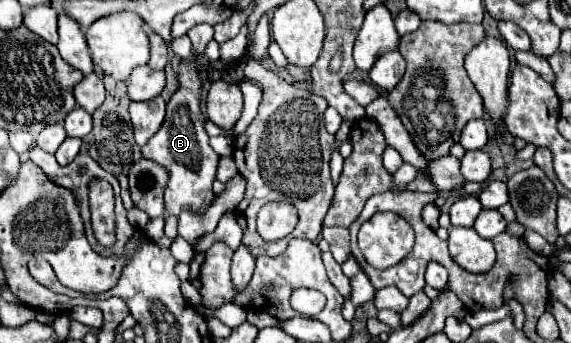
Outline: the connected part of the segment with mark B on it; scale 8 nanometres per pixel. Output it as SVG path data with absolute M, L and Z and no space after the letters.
M197 24L187 32L187 36L191 38L193 52L189 58L181 60L179 76L177 76L179 88L173 92L171 100L167 102L167 116L165 116L163 126L147 142L147 146L141 148L145 158L153 158L155 162L163 164L171 172L167 188L165 188L165 208L173 216L179 216L179 212L185 206L197 212L203 212L209 206L209 202L213 202L215 194L211 186L213 186L217 162L219 162L219 156L209 146L209 136L205 132L205 116L199 106L199 98L203 90L201 72L209 68L209 60L205 58L203 50L213 40L213 28L209 24Z

